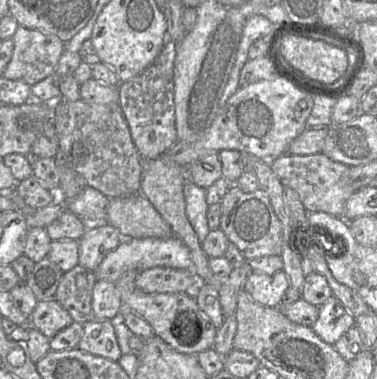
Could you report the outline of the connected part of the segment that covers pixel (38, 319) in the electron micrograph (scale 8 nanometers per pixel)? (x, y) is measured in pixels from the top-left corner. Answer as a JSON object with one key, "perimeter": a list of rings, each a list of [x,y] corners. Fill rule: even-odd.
{"perimeter":[[[54,298],[38,301],[30,316],[30,324],[48,339],[72,322],[69,312]]]}

